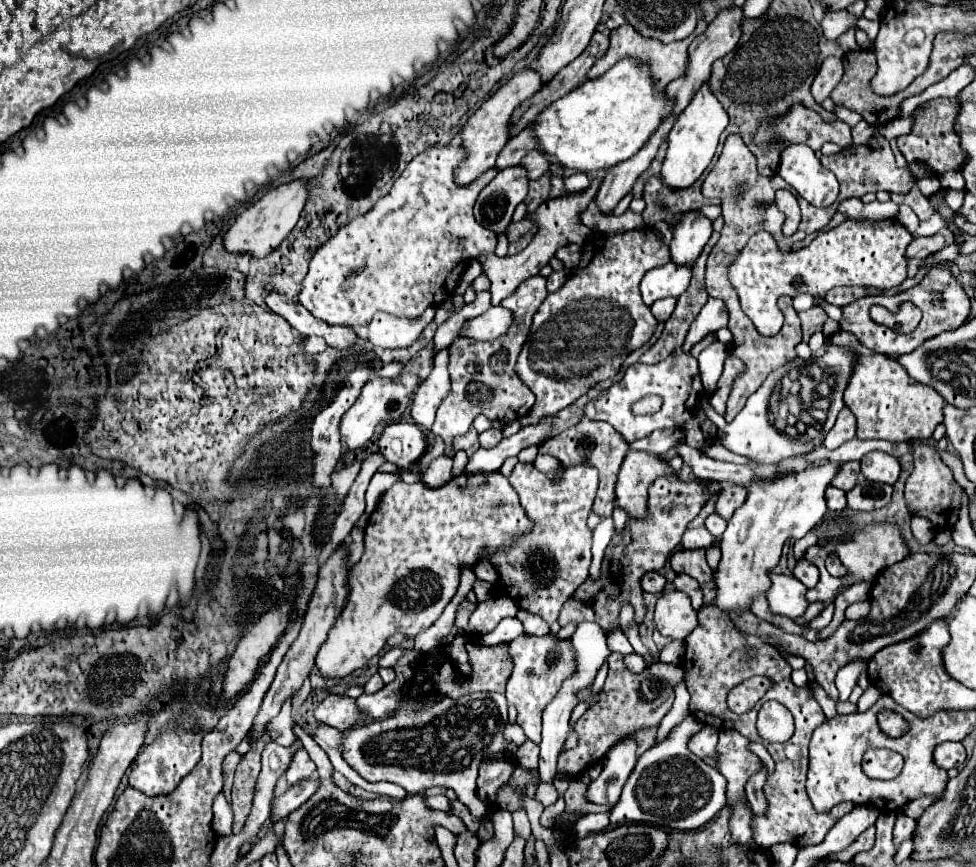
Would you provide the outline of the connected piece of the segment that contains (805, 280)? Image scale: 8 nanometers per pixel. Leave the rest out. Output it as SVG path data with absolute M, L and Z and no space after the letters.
M885 219L877 223L869 221L843 221L835 229L819 231L819 235L799 251L779 253L777 244L767 231L755 233L739 255L727 265L727 277L739 295L741 309L751 317L759 333L771 335L781 325L781 311L777 299L781 295L795 297L799 293L811 293L817 303L825 301L827 291L839 285L893 289L907 277L905 247L913 235L897 221Z

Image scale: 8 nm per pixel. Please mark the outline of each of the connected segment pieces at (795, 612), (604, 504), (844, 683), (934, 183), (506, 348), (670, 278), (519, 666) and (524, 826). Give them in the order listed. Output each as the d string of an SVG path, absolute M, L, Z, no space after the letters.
M771 573L771 589L765 593L769 601L769 611L789 619L799 619L809 607L805 597L807 589L793 575Z
M583 417L577 425L569 427L567 431L547 439L543 445L539 445L539 453L547 453L557 457L565 467L573 467L573 465L591 465L599 471L599 491L593 503L593 513L597 513L599 517L611 517L617 499L615 499L615 483L617 483L617 475L623 463L623 457L627 455L627 447L629 443L623 439L621 433L617 433L607 421L593 421Z
M853 659L847 665L843 665L835 677L835 685L839 689L839 699L847 701L853 687L857 685L857 679L861 673L867 671L867 659Z
M935 176L920 178L917 181L917 186L925 197L929 197L941 189L941 184Z
M537 273L529 279L525 279L511 297L501 301L503 307L507 307L515 313L515 329L511 329L511 333L507 333L499 339L493 339L493 341L475 341L469 337L457 337L451 343L451 347L449 347L451 391L439 405L437 419L431 427L431 431L435 435L439 435L445 443L449 443L457 435L463 435L471 427L473 417L477 417L479 413L483 413L491 421L513 423L531 411L531 407L535 403L535 395L521 381L521 377L515 371L515 365L517 365L521 347L527 341L527 335L531 331L533 315L539 309L539 305L543 303L543 299L547 297L545 283L547 283L547 279Z
M673 261L653 267L641 281L641 297L647 305L663 297L679 297L691 281L691 265L677 265Z
M521 635L509 643L513 657L513 673L507 683L507 701L517 709L517 725L523 727L525 735L539 743L541 741L541 717L549 701L553 701L565 679L573 677L577 671L575 651L571 639L559 639L557 635Z
M517 809L513 811L513 821L515 821L515 833L523 839L529 839L531 837L531 829L529 829L529 819L527 819L527 813L523 809Z

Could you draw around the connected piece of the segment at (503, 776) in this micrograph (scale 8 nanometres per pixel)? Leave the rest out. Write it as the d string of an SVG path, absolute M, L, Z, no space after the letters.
M487 761L487 765L481 765L477 781L477 797L485 801L489 807L493 807L495 791L509 781L513 769L515 769L513 761Z

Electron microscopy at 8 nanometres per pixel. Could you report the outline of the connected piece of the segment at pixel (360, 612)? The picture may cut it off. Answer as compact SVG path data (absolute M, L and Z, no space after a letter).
M501 471L491 473L463 473L453 477L443 487L427 487L425 483L395 483L379 501L365 527L365 553L349 575L349 599L339 619L329 631L327 641L317 653L317 669L325 679L343 679L377 655L387 639L395 633L415 637L429 629L445 605L453 599L459 587L461 569L475 565L485 557L491 559L499 547L511 547L521 537L531 533L535 523L519 505L519 497L509 479Z

